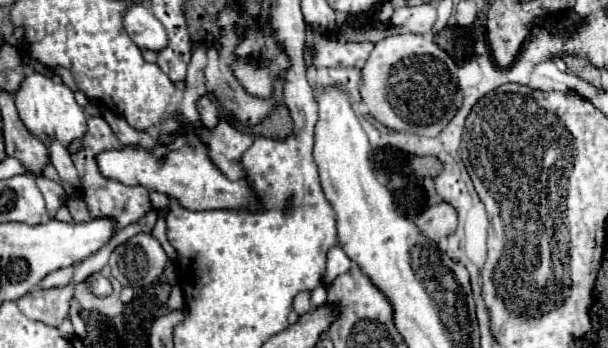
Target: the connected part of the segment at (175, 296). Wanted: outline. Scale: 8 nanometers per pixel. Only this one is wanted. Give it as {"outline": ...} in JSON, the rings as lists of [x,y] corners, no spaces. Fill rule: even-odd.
{"outline":[[[176,285],[172,287],[172,290],[167,301],[167,306],[169,310],[179,310],[184,308],[185,298],[183,290],[180,286]]]}

